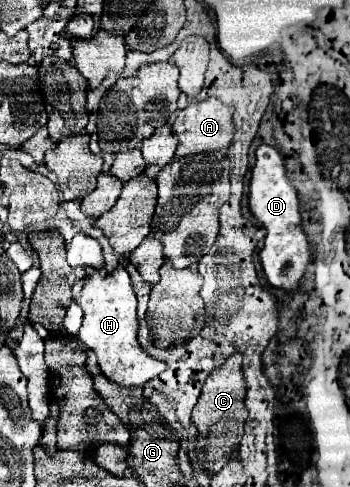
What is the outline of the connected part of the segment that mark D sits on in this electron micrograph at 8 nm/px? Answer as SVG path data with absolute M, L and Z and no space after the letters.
M260 146L256 150L256 164L250 176L248 206L252 216L260 220L262 226L266 228L264 248L260 250L260 262L268 284L274 288L282 288L286 292L298 290L312 254L310 254L308 238L300 228L300 210L298 210L296 190L286 176L284 158L276 148Z

